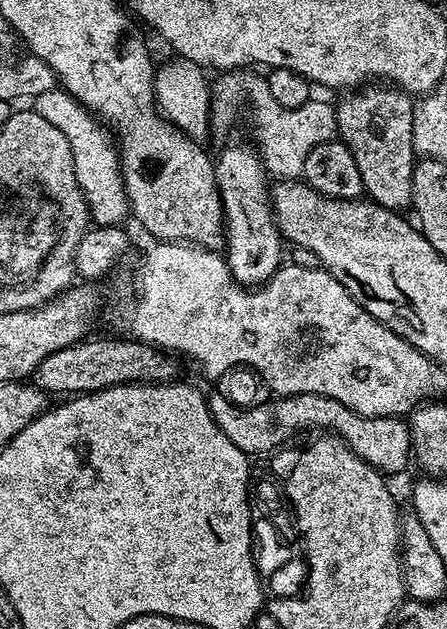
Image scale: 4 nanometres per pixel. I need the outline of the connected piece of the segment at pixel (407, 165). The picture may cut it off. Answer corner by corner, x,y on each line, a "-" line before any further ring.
365,84
349,96
336,103
337,132
359,164
364,193
383,208
408,211
413,204
414,99
392,84

